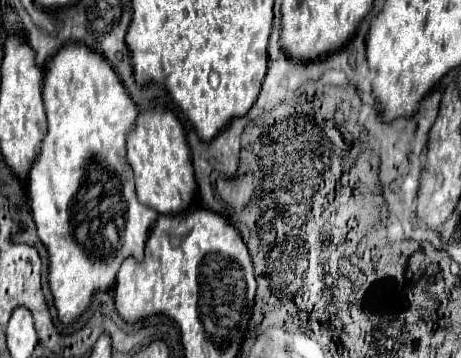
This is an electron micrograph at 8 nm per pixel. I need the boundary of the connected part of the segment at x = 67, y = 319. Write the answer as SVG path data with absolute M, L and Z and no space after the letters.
M68 43L46 65L42 97L48 117L48 135L28 175L30 207L38 237L50 255L48 281L58 317L64 325L72 325L88 311L96 293L114 287L116 273L124 259L142 259L144 243L148 241L150 227L156 223L158 213L136 197L134 173L126 159L126 139L134 129L138 109L110 63L80 43Z

